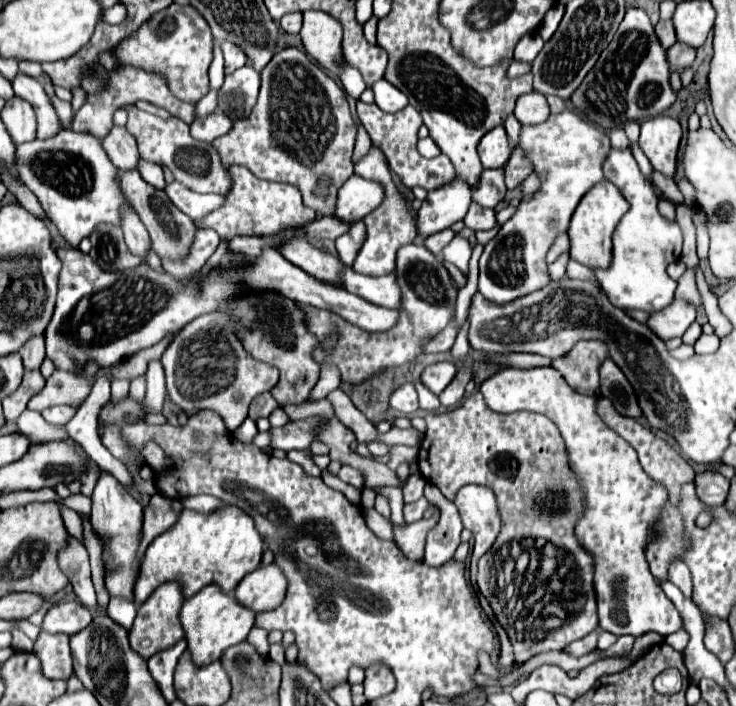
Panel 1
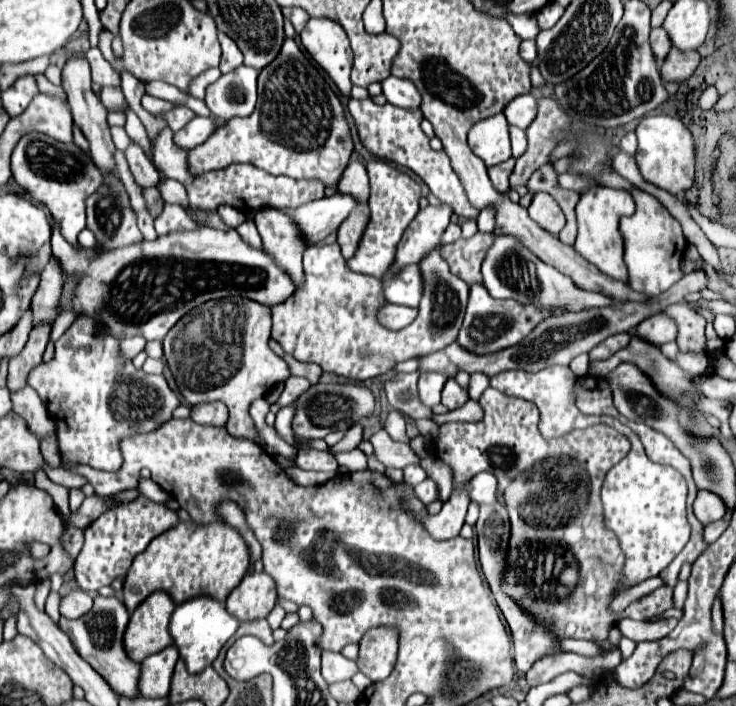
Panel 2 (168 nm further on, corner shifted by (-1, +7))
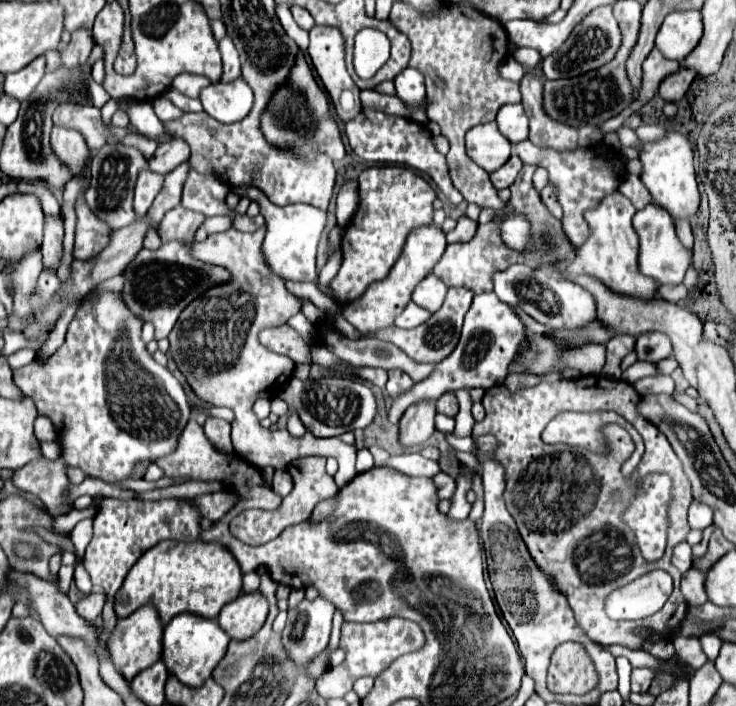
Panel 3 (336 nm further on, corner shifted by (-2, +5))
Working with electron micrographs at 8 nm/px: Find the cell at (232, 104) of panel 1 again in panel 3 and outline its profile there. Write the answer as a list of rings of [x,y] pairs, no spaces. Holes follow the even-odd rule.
[[[240,77],[232,83],[212,83],[200,91],[204,111],[220,123],[236,123],[252,109],[252,89]]]

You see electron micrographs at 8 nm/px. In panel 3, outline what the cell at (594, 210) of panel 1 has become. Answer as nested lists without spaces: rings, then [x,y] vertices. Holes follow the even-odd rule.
[[[612,193],[602,203],[586,213],[586,221],[590,225],[590,237],[588,241],[576,251],[574,261],[568,263],[568,271],[560,279],[574,279],[576,275],[592,275],[594,279],[600,279],[606,287],[612,287],[612,291],[622,295],[640,295],[640,299],[652,299],[652,295],[658,293],[658,283],[654,279],[648,279],[646,275],[640,275],[638,271],[638,235],[632,227],[632,217],[636,209],[634,205],[622,195]]]

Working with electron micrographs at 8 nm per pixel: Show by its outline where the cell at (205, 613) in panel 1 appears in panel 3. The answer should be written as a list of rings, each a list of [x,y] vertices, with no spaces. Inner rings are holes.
[[[182,613],[182,615],[176,615],[164,627],[162,643],[164,643],[162,659],[164,659],[164,665],[168,667],[168,673],[178,677],[178,681],[184,683],[186,687],[200,687],[212,675],[218,661],[224,657],[224,651],[230,639],[216,621],[210,621],[192,613]]]

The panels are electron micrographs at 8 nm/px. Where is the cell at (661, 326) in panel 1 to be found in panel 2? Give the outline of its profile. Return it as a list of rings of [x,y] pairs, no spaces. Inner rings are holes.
[[[657,313],[657,315],[651,315],[639,323],[637,335],[647,339],[649,343],[663,345],[663,343],[669,343],[677,337],[677,325],[665,313]]]

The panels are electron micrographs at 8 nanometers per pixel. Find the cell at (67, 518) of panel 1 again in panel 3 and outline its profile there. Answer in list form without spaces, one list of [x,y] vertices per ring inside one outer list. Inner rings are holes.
[[[42,415],[36,419],[36,439],[38,441],[56,441],[56,429],[52,427],[50,419],[44,419]]]

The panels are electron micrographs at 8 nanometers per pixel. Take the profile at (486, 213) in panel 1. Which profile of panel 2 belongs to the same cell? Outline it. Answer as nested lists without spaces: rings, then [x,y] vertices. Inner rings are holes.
[[[371,97],[349,99],[347,107],[349,107],[349,113],[353,115],[353,119],[357,123],[359,137],[361,137],[363,145],[375,157],[381,157],[381,159],[387,159],[387,161],[393,161],[401,167],[411,169],[415,175],[419,175],[423,179],[423,183],[429,187],[429,191],[439,201],[449,203],[459,217],[477,219],[479,209],[475,209],[467,201],[467,195],[463,193],[463,185],[461,185],[459,177],[455,177],[455,171],[451,169],[451,161],[449,161],[447,153],[445,151],[433,151],[429,147],[429,137],[421,129],[423,113],[419,109],[403,109],[403,107],[395,107],[391,103],[377,105]]]

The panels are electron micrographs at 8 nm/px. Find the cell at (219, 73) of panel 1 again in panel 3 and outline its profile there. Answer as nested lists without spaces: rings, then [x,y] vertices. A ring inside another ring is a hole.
[[[180,73],[174,81],[172,81],[172,89],[180,91],[186,97],[198,97],[200,89],[204,89],[206,85],[210,85],[210,81],[206,77],[200,75],[192,75],[192,73]]]

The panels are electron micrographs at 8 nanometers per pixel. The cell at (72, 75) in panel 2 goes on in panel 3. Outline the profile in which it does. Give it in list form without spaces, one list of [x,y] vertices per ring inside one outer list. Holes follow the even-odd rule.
[[[76,29],[72,33],[72,39],[68,43],[68,47],[62,53],[62,65],[64,67],[80,67],[86,63],[86,59],[90,57],[90,51],[94,47],[94,39],[92,33],[88,29]]]

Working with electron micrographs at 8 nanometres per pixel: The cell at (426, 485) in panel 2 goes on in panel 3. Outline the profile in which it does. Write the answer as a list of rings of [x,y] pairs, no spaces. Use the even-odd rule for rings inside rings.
[[[440,471],[436,477],[434,477],[434,483],[438,487],[438,495],[440,499],[450,499],[452,497],[452,491],[456,489],[456,479],[444,471]]]

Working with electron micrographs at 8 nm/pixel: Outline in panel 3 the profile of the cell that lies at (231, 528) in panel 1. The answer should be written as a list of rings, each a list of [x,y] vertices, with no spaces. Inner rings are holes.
[[[162,541],[148,549],[144,557],[130,569],[124,585],[114,597],[118,619],[128,617],[142,605],[154,605],[162,625],[178,613],[192,613],[206,619],[216,619],[220,609],[242,593],[242,571],[236,559],[220,543],[182,543]]]

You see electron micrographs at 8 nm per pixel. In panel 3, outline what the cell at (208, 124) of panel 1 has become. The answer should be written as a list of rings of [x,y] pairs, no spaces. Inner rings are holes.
[[[178,137],[170,143],[158,145],[154,155],[148,159],[148,167],[150,167],[150,171],[166,175],[172,169],[176,169],[180,163],[186,163],[188,159],[190,159],[190,147],[184,139]]]

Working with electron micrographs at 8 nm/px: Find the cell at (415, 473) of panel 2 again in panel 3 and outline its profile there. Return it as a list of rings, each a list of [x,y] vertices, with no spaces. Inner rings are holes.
[[[418,451],[404,453],[400,457],[390,457],[386,467],[394,467],[412,477],[434,477],[440,471],[440,463],[422,457]]]

